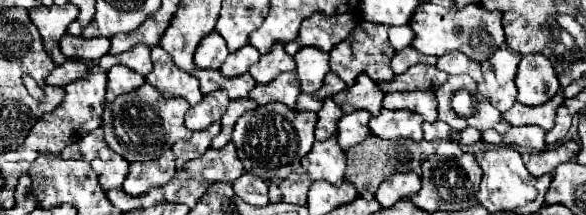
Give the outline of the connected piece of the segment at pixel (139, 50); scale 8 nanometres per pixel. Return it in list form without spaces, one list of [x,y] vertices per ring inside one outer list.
[[[135,45],[133,49],[121,53],[121,55],[105,55],[97,61],[97,65],[103,69],[103,71],[109,71],[111,67],[115,65],[125,65],[137,73],[141,73],[143,77],[151,71],[151,57],[149,57],[151,49],[147,49],[145,45]]]

